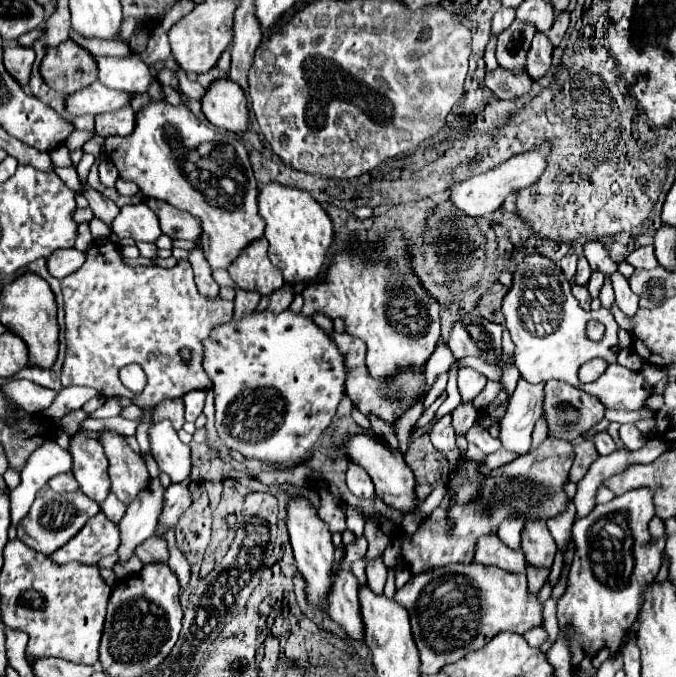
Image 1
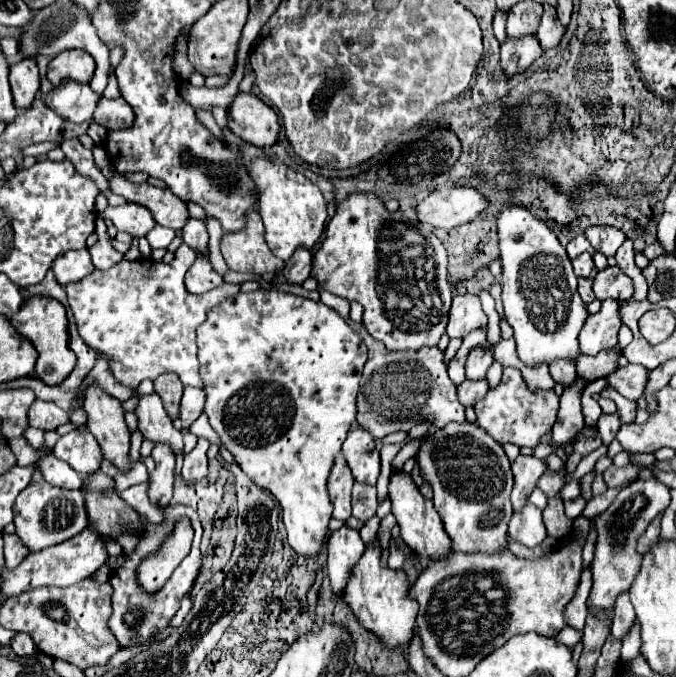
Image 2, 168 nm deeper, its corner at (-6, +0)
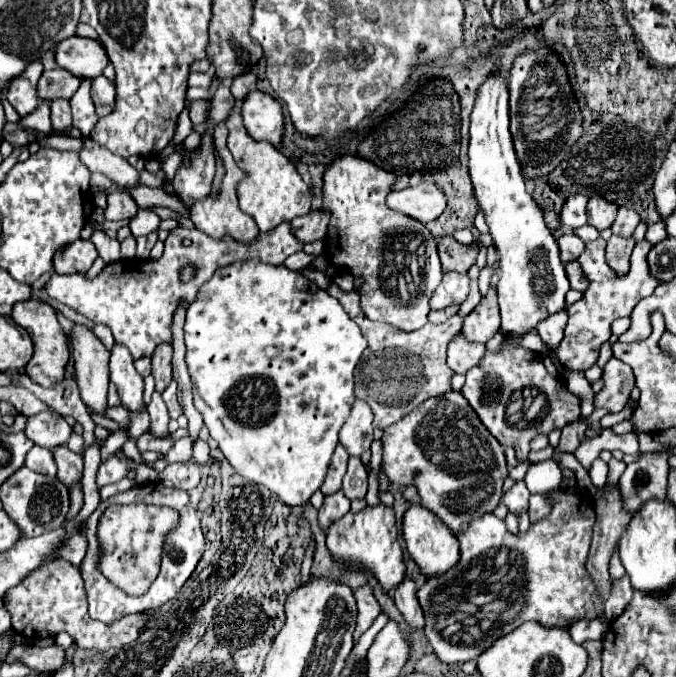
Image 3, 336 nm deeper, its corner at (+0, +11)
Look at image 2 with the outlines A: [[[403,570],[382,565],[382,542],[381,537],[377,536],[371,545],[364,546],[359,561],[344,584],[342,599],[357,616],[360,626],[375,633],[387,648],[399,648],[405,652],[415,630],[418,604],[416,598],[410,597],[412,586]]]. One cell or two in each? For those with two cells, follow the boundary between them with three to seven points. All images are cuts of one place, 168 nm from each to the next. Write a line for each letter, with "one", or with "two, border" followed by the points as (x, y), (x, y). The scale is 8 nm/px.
A: one

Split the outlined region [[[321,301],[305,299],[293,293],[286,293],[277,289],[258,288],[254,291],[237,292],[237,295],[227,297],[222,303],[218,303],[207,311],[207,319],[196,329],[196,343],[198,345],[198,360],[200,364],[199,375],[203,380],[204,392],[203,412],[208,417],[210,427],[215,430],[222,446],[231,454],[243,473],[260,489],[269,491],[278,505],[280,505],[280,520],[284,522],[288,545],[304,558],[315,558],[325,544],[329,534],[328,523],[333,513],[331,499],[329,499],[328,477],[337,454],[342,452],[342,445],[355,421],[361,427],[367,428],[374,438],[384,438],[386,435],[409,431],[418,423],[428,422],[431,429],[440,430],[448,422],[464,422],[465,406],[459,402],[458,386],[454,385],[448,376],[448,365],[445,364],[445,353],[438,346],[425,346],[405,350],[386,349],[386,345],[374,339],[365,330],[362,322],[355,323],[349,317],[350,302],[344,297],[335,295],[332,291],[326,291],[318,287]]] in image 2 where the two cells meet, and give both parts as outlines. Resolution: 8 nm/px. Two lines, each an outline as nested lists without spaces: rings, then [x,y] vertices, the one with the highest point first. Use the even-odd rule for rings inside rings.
[[[318,287],[317,291],[321,295],[321,302],[342,315],[368,348],[368,358],[364,365],[356,400],[356,421],[359,426],[367,428],[374,438],[380,439],[398,431],[407,432],[418,423],[428,422],[432,426],[431,429],[440,430],[448,422],[466,420],[465,406],[459,402],[458,386],[454,385],[448,376],[444,351],[438,346],[405,350],[386,349],[384,343],[369,335],[362,322],[355,323],[351,320],[350,302],[347,299],[322,287]]]
[[[258,288],[254,291],[237,292],[237,295],[227,297],[207,311],[207,319],[196,329],[198,345],[199,375],[203,380],[204,392],[203,412],[208,417],[210,427],[215,430],[222,446],[231,454],[243,473],[260,489],[269,491],[280,505],[280,520],[284,522],[288,545],[304,558],[315,558],[325,544],[329,534],[328,523],[333,513],[329,499],[328,477],[337,454],[342,452],[342,445],[351,429],[351,424],[357,415],[356,400],[359,394],[360,382],[365,362],[368,358],[368,348],[361,337],[353,331],[342,315],[321,301],[305,299],[293,293],[277,289]]]

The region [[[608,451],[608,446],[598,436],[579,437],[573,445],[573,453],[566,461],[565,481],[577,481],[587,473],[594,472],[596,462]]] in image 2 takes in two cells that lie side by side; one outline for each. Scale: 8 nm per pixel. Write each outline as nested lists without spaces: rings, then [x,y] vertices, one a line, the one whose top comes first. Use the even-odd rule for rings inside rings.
[[[598,436],[579,437],[579,439],[577,439],[573,445],[573,453],[569,455],[569,459],[566,461],[566,471],[574,472],[583,457],[589,455],[589,453],[600,447],[600,445],[602,445],[602,440]]]
[[[602,443],[600,447],[594,449],[594,451],[589,453],[589,455],[587,455],[586,457],[583,457],[583,459],[579,462],[579,465],[577,466],[577,469],[575,469],[574,472],[567,471],[565,473],[565,481],[577,481],[581,479],[581,477],[584,477],[584,475],[586,475],[587,473],[594,472],[596,462],[602,456],[607,455],[608,451],[608,446]]]

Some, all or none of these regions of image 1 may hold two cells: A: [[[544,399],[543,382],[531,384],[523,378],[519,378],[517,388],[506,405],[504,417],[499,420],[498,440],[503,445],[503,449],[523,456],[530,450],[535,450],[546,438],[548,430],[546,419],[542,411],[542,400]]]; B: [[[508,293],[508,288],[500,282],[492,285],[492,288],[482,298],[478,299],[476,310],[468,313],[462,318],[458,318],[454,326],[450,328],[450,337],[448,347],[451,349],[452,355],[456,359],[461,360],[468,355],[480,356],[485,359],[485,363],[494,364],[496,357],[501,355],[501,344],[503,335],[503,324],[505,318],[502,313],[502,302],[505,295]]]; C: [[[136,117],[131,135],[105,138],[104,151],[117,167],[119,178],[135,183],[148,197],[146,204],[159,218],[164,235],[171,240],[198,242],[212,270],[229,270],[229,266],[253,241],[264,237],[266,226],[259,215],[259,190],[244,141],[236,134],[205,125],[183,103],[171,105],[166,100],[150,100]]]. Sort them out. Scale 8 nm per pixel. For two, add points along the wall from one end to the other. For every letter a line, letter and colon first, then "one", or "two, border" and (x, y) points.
A: two, border (542, 416), (532, 426), (533, 428), (530, 432), (531, 449)
B: two, border (475, 310), (484, 318), (502, 324)
C: two, border (148, 198), (165, 200), (196, 216), (201, 224), (198, 242)

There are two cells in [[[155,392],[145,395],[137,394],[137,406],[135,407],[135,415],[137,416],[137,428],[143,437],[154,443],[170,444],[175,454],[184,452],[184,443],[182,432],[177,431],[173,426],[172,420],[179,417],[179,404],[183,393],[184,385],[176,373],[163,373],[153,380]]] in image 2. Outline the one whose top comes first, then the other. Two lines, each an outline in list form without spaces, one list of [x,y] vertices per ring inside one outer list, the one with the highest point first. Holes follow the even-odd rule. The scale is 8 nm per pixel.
[[[163,373],[153,380],[155,392],[162,399],[164,411],[167,411],[170,419],[179,417],[179,404],[184,385],[176,373]]]
[[[156,392],[145,395],[137,394],[137,428],[143,437],[154,443],[170,444],[175,454],[184,452],[182,432],[173,426],[167,411],[164,411],[162,399]]]

